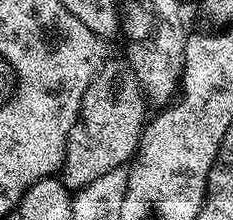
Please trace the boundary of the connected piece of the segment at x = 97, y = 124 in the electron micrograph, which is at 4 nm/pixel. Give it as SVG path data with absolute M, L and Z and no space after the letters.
M104 60L93 83L89 83L85 91L85 99L81 99L79 118L69 131L61 170L63 184L72 191L78 191L100 175L124 168L139 147L139 137L149 117L147 109L149 102L126 60Z

